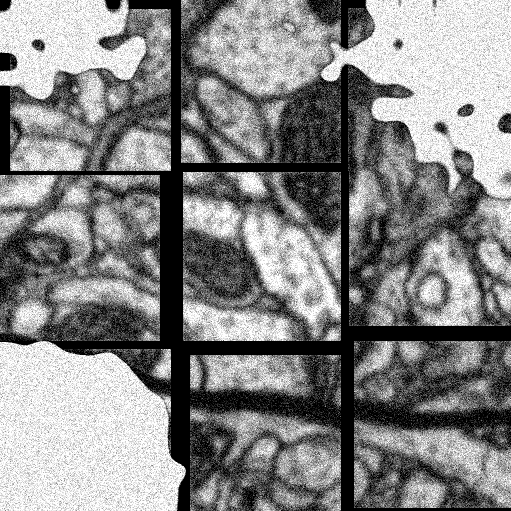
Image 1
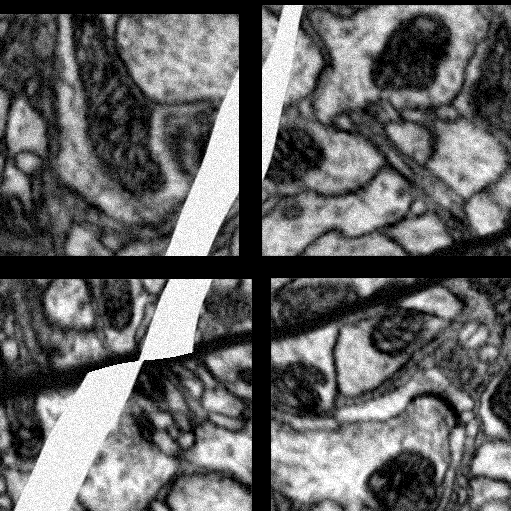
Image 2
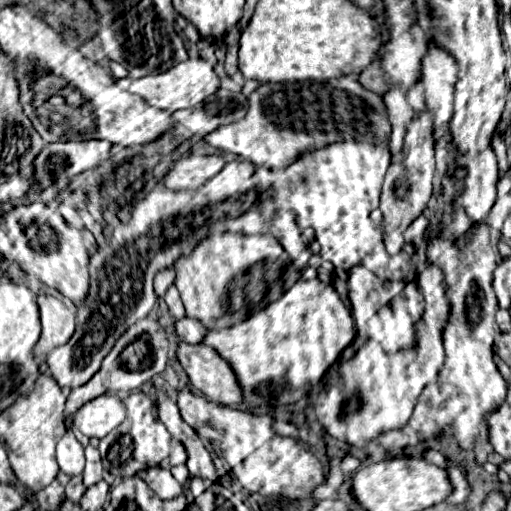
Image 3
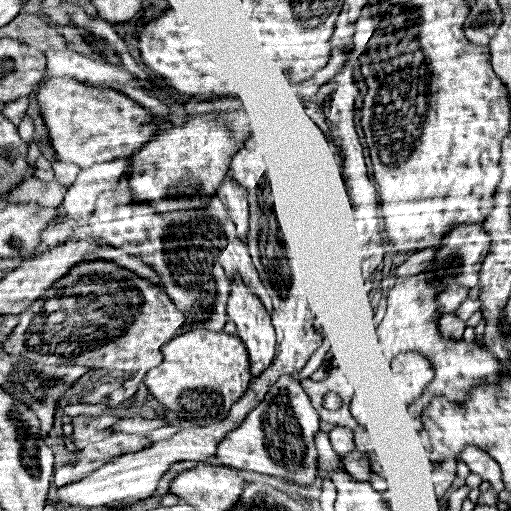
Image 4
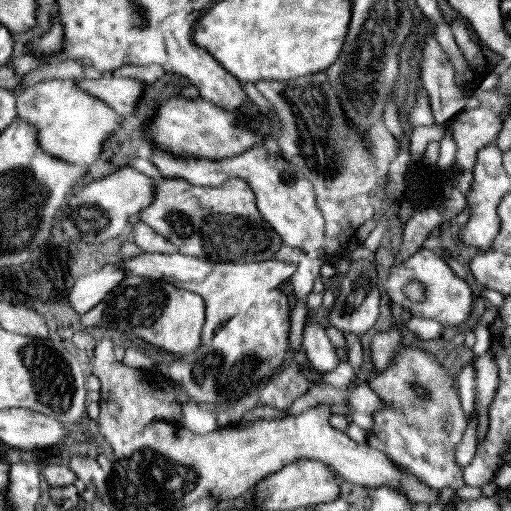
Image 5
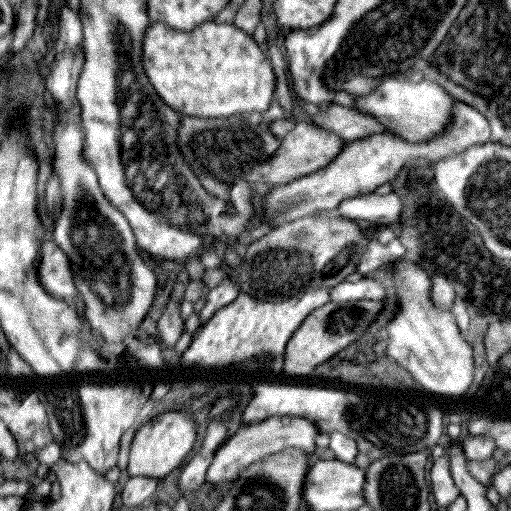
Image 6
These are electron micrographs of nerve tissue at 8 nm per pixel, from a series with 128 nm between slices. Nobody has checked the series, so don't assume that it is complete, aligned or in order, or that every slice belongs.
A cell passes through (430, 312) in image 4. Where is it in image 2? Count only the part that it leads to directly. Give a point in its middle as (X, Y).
(69, 302)

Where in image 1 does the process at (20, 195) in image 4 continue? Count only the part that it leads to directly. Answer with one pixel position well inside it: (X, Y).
(194, 238)

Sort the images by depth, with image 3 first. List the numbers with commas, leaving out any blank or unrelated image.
3, 6, 2, 5, 1, 4

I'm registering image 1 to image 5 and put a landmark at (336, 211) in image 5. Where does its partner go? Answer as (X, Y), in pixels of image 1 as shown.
(329, 241)

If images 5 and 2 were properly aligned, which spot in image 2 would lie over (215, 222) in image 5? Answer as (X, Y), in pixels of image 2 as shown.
(356, 288)

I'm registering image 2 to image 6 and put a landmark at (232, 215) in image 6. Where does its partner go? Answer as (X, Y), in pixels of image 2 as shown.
(225, 246)

